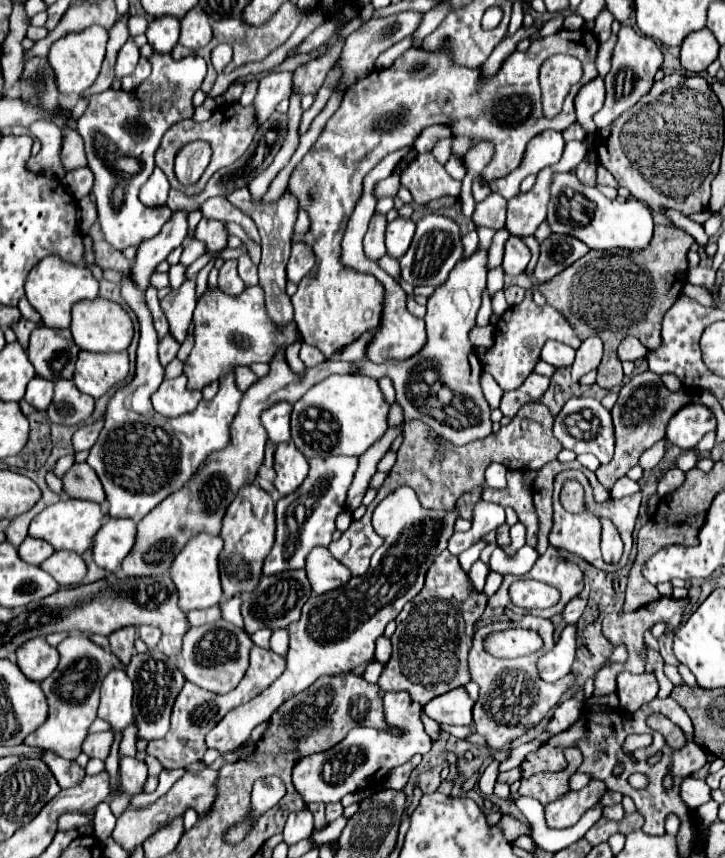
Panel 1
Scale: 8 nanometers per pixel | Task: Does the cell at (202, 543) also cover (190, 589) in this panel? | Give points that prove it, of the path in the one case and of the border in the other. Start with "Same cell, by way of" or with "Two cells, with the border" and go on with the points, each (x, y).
Same cell, by way of (194, 565)

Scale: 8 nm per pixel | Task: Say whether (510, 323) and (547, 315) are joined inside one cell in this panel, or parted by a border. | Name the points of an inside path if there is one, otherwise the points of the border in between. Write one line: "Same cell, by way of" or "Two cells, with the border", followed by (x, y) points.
Same cell, by way of (529, 322)

